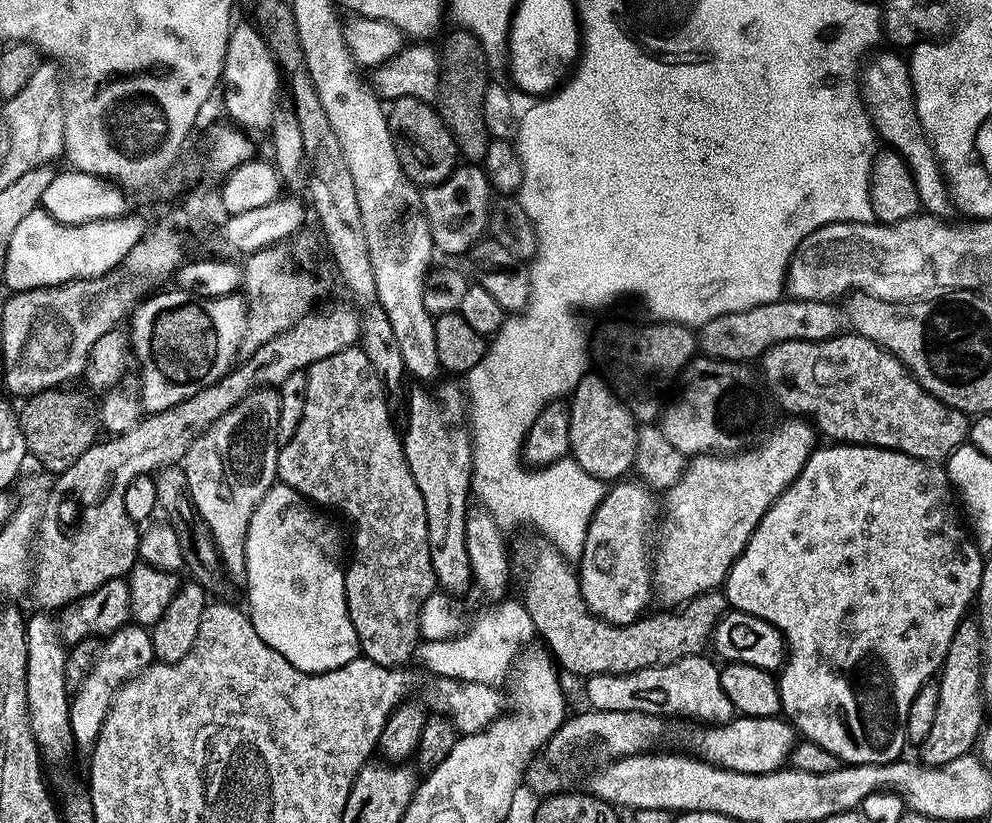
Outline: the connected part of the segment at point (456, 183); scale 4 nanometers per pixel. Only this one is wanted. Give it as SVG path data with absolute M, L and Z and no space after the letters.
M476 162L461 163L440 184L423 189L425 216L430 234L438 241L438 248L448 256L463 257L489 231L489 219L494 212L492 183L483 167Z

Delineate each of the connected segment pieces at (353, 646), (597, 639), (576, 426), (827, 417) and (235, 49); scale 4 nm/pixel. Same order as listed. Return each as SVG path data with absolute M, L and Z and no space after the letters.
M279 482L273 484L272 489L262 498L262 502L258 502L258 506L250 518L250 530L246 534L246 570L244 574L246 585L248 584L249 606L247 605L247 607L250 609L250 619L254 630L258 630L258 638L262 638L262 642L266 642L266 646L278 650L278 654L282 654L282 658L286 658L286 662L290 662L298 670L303 672L329 672L335 668L346 666L346 662L357 659L361 655L361 650L358 634L350 622L348 603L344 593L344 568L342 567L342 556L340 560L340 536L336 533L335 526L326 517L319 516L315 511L319 512L290 486Z
M535 539L526 541L520 548L520 564L523 570L528 572L524 576L522 601L530 618L533 619L539 637L546 640L544 642L548 650L565 673L573 672L574 675L580 676L579 678L598 674L627 674L627 672L637 672L643 668L661 668L687 656L701 655L705 651L704 647L706 649L709 647L716 621L729 611L730 605L723 591L713 590L695 596L687 604L675 610L660 610L664 612L656 612L653 616L645 614L634 624L623 626L611 624L601 616L595 616L586 606L582 598L579 575L574 571L568 557L560 553L547 540Z
M589 374L582 377L570 393L570 456L582 466L582 470L586 470L586 474L605 482L616 482L629 475L636 457L638 421L615 387L603 375L600 376Z
M855 334L832 336L829 340L791 340L772 346L759 357L763 383L776 395L785 413L807 418L821 437L842 444L871 444L873 448L889 448L919 460L944 462L970 436L967 415L936 400L916 379L870 338Z
M237 23L232 29L226 58L224 59L224 75L222 84L224 88L224 104L233 116L235 123L249 133L267 133L277 121L277 109L281 103L280 78L282 82L282 69L277 64L275 56L268 48L263 32L255 23Z

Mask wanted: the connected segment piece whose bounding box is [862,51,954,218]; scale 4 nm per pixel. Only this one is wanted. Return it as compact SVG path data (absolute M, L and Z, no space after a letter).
M895 51L879 52L862 68L862 95L868 115L872 117L872 127L875 128L877 137L883 143L885 140L888 143L885 145L897 152L906 166L910 166L910 174L914 174L914 186L918 186L921 209L929 216L951 217L951 212L954 212L952 192L948 188L948 180L944 176L932 140L918 118L909 61L905 57L903 60L902 57L895 56L900 55Z

